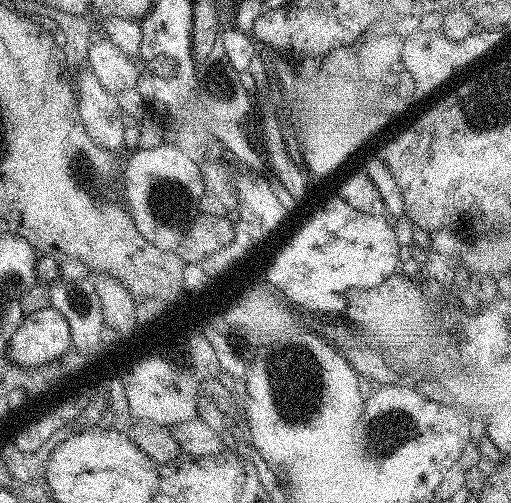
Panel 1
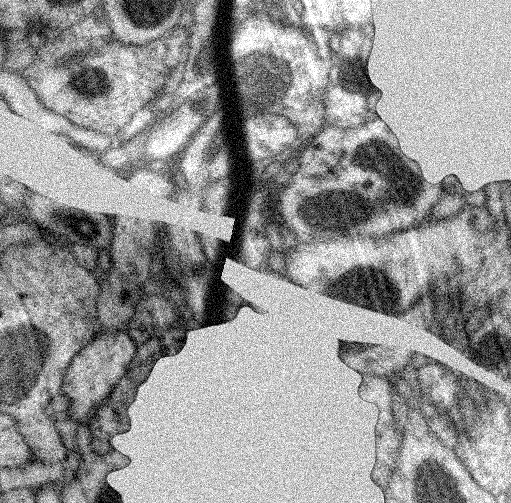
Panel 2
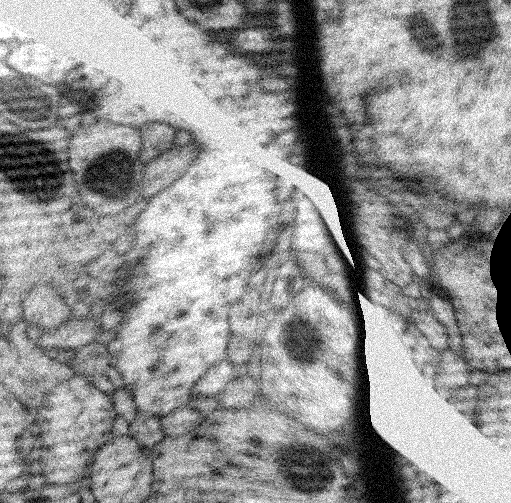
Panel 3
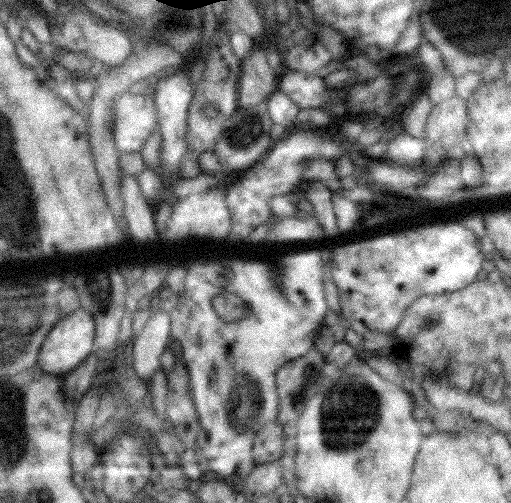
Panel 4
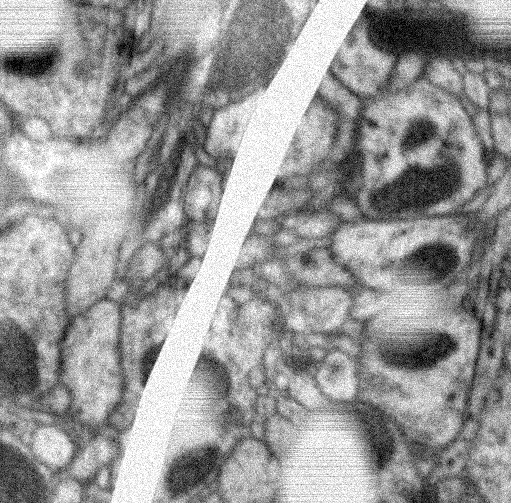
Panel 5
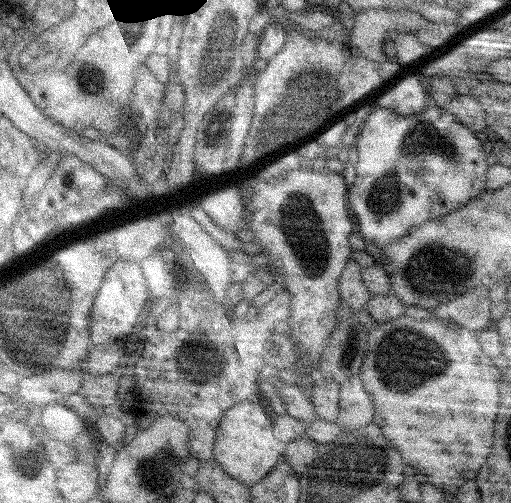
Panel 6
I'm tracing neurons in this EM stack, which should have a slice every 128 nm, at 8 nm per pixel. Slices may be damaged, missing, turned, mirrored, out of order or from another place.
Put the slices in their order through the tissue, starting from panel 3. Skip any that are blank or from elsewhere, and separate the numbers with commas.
3, 1, 4, 6, 2, 5

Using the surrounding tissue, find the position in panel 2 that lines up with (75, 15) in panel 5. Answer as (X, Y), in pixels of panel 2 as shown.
(127, 49)

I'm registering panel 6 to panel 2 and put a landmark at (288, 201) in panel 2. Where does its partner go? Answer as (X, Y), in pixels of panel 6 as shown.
(360, 198)

